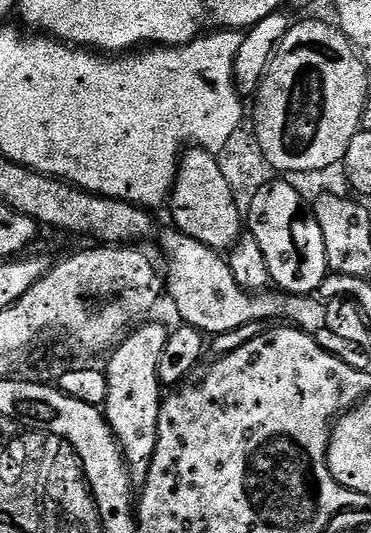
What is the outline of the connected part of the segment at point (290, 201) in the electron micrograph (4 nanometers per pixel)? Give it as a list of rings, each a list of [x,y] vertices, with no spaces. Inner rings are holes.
[[[274,179],[259,191],[247,212],[247,229],[263,251],[270,282],[282,293],[313,295],[320,290],[321,284],[331,273],[327,263],[327,243],[323,243],[323,227],[319,227],[319,219],[313,214],[310,202],[305,202],[304,195],[285,181],[288,180]]]

